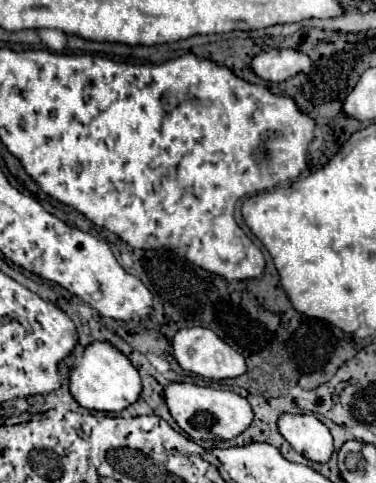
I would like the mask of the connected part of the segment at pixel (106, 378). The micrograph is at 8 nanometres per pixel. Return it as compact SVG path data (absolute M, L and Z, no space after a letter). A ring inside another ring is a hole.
M94 342L86 348L80 364L76 364L70 374L70 392L74 400L88 410L122 412L140 398L142 382L138 370L122 352L118 352L108 342Z

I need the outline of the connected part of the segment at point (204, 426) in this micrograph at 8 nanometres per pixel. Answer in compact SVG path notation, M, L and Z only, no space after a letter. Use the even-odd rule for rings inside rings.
M172 382L164 390L164 396L172 418L192 440L232 440L242 434L254 420L250 402L228 390Z

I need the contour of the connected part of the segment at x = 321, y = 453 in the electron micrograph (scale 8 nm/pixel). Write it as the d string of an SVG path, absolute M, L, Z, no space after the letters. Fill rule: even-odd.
M314 414L280 416L280 434L310 462L328 462L334 444L330 430Z

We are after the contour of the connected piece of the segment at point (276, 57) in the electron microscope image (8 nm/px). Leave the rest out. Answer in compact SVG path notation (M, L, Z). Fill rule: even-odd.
M278 48L278 50L268 50L268 52L254 56L250 66L262 80L282 82L300 72L310 72L314 62L304 52L290 50L290 48Z

